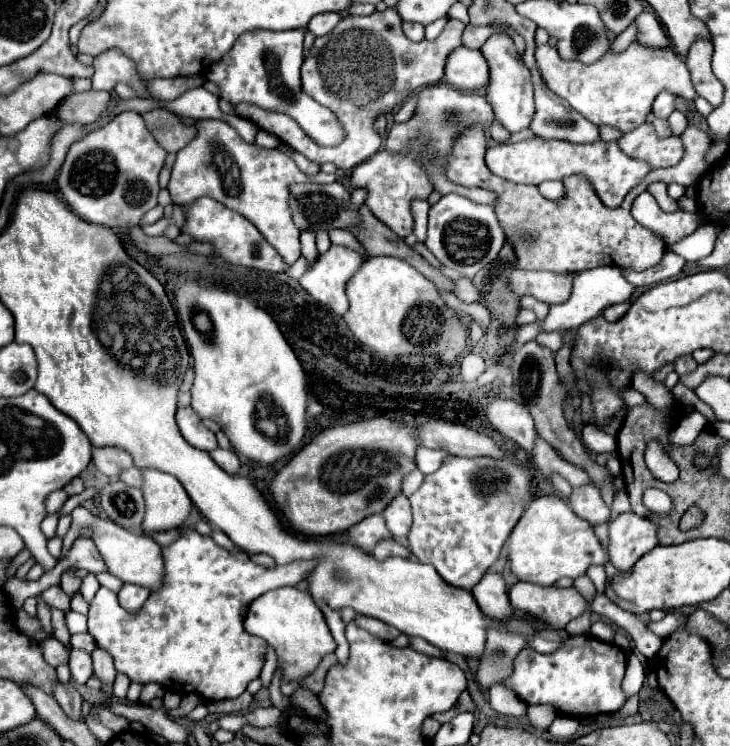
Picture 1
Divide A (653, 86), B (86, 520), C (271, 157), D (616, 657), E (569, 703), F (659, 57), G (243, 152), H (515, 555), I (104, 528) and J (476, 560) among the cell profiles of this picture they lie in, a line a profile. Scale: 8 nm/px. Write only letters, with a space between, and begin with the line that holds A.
A F
B I
C G
D E
H
J

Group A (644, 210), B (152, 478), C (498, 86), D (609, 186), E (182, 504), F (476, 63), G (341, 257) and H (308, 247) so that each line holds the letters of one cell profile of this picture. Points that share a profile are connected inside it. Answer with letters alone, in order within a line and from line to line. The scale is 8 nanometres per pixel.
A
B E
C
D
F
G
H

